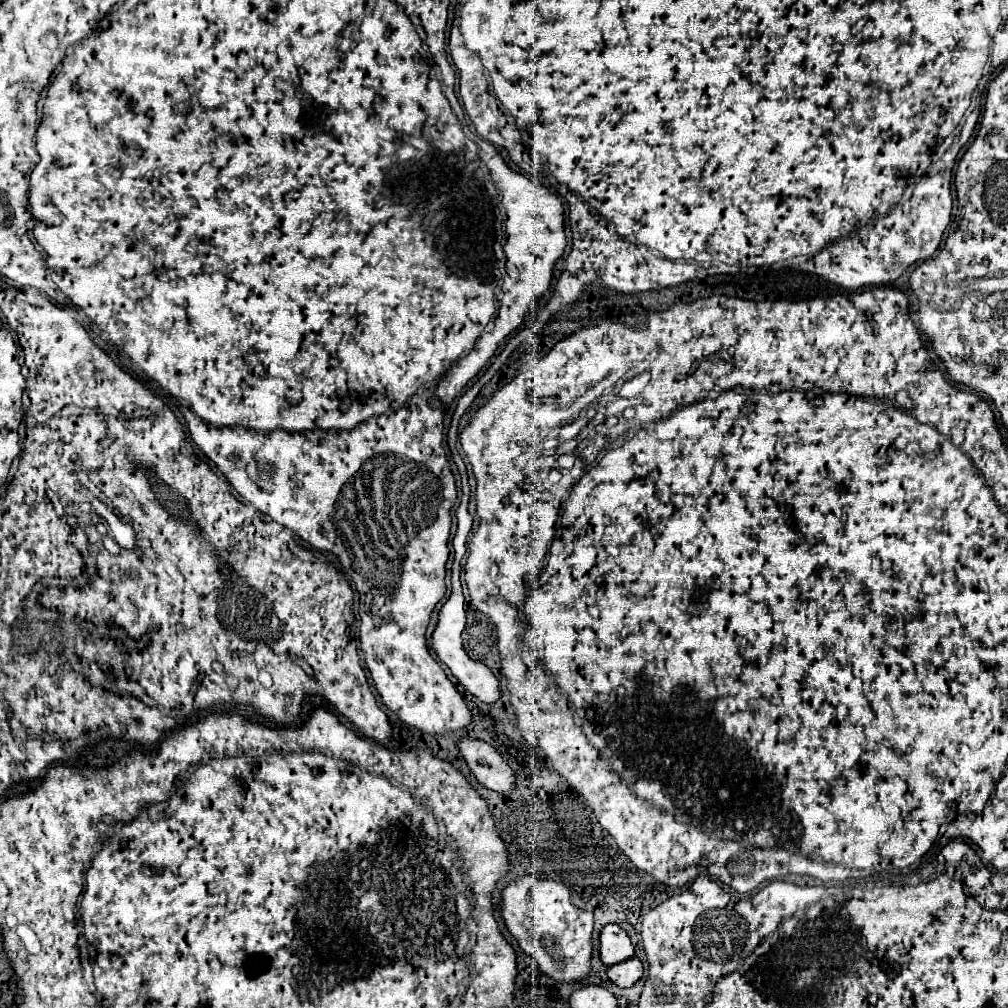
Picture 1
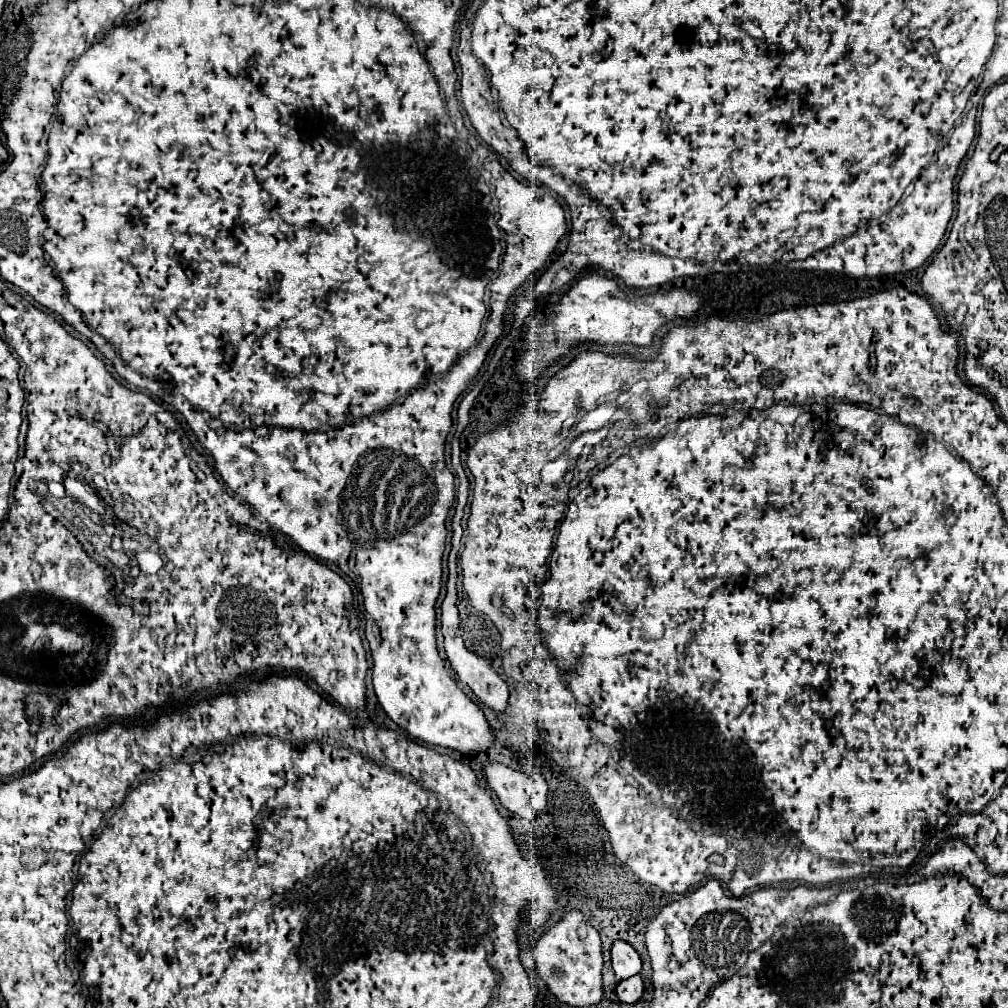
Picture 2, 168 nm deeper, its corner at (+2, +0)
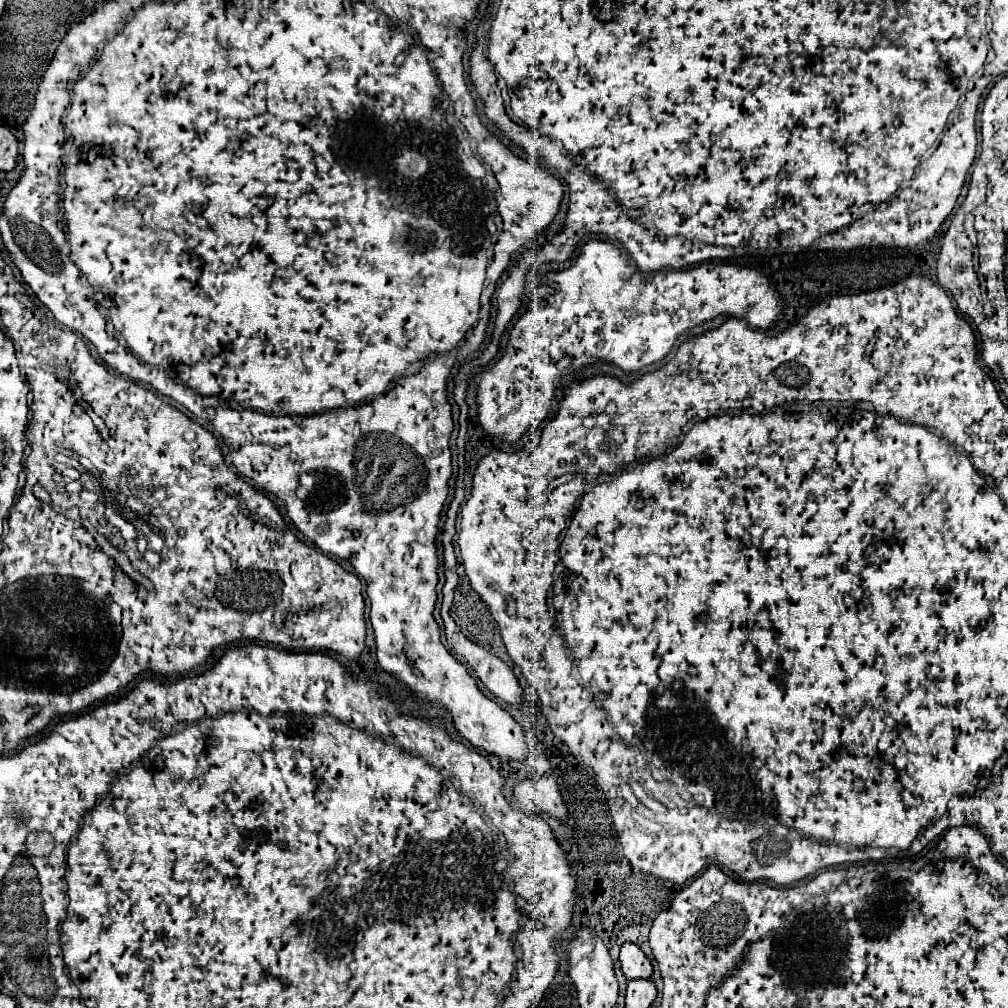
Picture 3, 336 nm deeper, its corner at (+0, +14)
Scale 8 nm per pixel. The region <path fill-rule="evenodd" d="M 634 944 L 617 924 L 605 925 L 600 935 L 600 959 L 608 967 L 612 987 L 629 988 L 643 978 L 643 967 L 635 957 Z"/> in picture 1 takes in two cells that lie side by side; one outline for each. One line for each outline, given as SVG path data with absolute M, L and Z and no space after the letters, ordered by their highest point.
M617 924L605 925L600 935L600 959L606 967L627 962L635 955L630 937Z
M633 956L627 959L625 963L609 967L607 969L608 982L612 987L629 988L639 982L643 978L643 967L637 957Z

